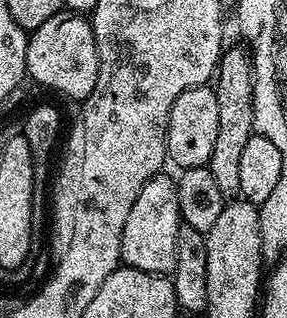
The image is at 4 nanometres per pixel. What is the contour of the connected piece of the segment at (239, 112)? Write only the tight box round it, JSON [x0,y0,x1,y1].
[208,46,254,197]

